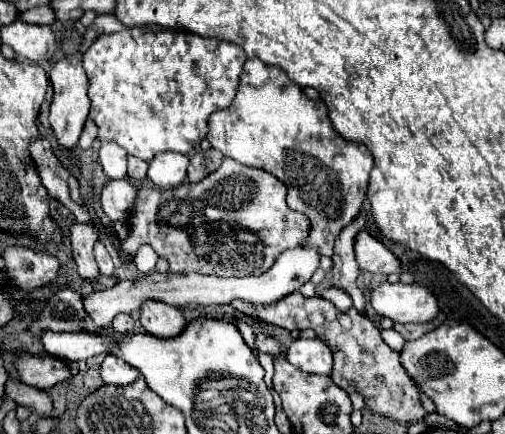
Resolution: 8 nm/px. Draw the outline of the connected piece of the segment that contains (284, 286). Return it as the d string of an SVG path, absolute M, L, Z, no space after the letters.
M298 247L298 249L288 249L280 253L276 263L262 275L248 275L248 277L218 277L218 275L200 275L200 273L150 273L144 275L136 281L118 281L112 287L92 291L90 295L84 297L84 307L86 313L92 317L98 329L104 329L112 323L112 319L118 313L132 313L142 307L146 299L156 299L170 303L174 307L188 307L188 305L226 305L232 303L232 299L242 299L258 305L270 305L278 303L286 295L298 291L306 281L312 279L314 271L320 267L320 253L316 247Z

